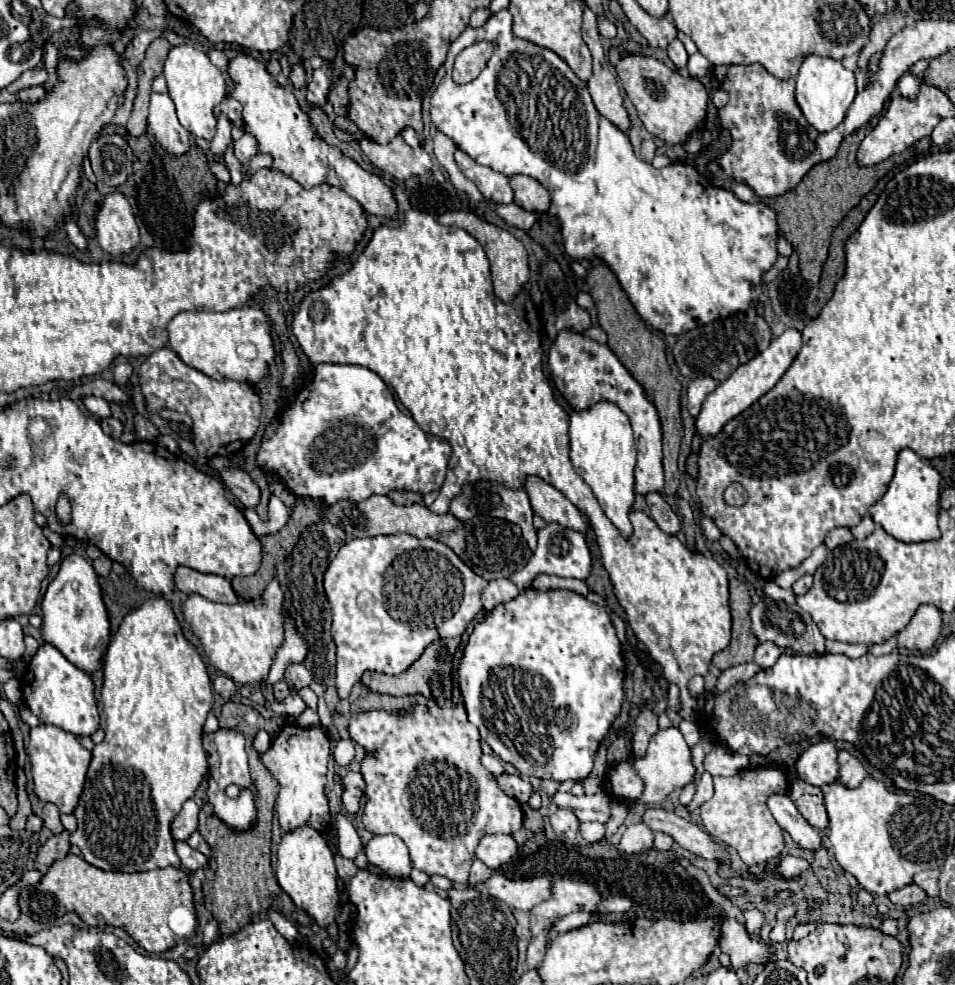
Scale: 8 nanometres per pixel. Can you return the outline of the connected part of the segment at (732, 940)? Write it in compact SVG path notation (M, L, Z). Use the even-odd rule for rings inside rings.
M725 913L719 915L721 919L721 939L719 939L719 947L721 953L729 955L731 965L735 969L745 967L747 963L767 963L773 955L773 947L771 945L763 945L759 941L753 941L747 933L747 929L737 923L735 919L727 917Z

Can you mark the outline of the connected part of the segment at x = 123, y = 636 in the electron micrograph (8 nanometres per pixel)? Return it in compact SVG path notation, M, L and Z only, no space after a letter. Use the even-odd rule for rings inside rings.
M155 597L137 611L125 615L117 635L113 635L105 655L105 685L101 691L105 716L105 739L95 745L87 771L87 781L75 809L77 831L71 843L79 845L83 859L103 871L149 871L157 867L181 867L169 831L171 819L181 805L193 797L207 773L207 755L201 747L203 723L213 703L211 679L197 649L185 639L173 613L171 601Z

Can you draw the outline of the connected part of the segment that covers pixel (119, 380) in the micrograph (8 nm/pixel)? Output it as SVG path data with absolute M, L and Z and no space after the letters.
M119 363L119 365L115 365L115 369L113 369L115 383L117 383L117 385L121 385L121 387L125 387L125 383L127 383L127 381L129 381L129 377L131 377L131 373L133 373L131 363Z

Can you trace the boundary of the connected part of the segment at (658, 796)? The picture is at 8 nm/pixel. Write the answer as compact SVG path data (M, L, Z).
M677 727L661 729L655 737L651 737L647 753L643 759L633 759L633 767L639 771L641 779L645 781L645 791L641 801L643 803L661 803L671 791L689 785L695 779L695 765L691 761L691 747L683 739Z

